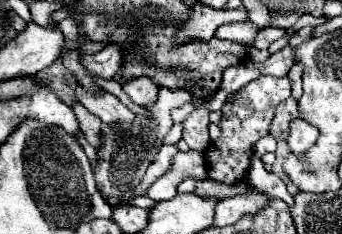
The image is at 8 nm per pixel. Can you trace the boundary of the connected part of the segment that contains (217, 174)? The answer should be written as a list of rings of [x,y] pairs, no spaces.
[[[260,76],[260,78],[252,80],[250,84],[246,84],[242,90],[238,90],[234,102],[224,104],[224,108],[222,108],[224,116],[220,120],[222,136],[216,142],[212,142],[206,152],[208,178],[214,178],[224,184],[234,184],[248,172],[254,142],[268,134],[270,120],[274,116],[274,108],[290,96],[290,90],[292,90],[292,82],[288,76],[280,76],[280,78],[278,76]]]

